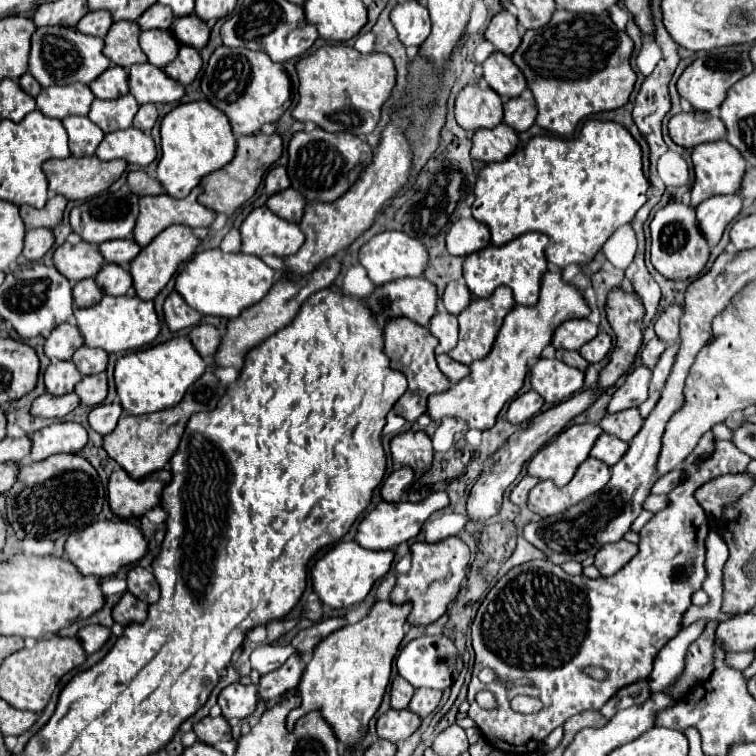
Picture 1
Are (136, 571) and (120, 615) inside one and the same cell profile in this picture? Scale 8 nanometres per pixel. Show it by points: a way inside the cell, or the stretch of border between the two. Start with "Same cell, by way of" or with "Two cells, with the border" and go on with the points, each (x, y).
Two cells, with the border (127, 591), (131, 592), (132, 595), (139, 597), (139, 600), (146, 602), (148, 605)

